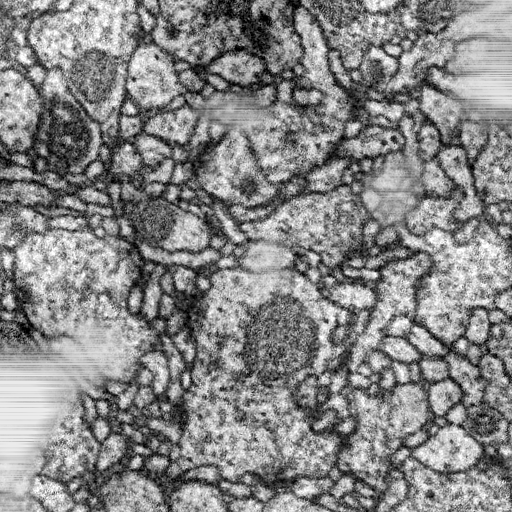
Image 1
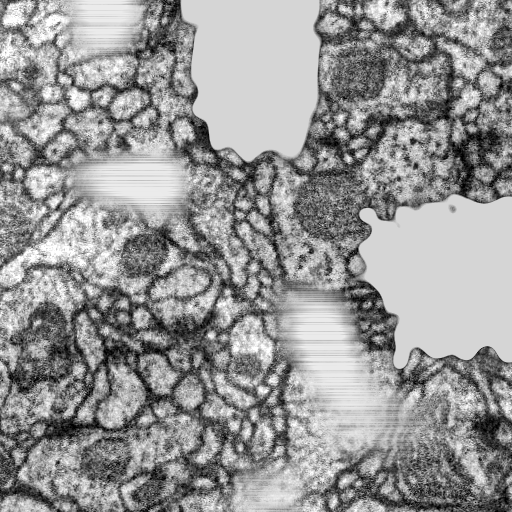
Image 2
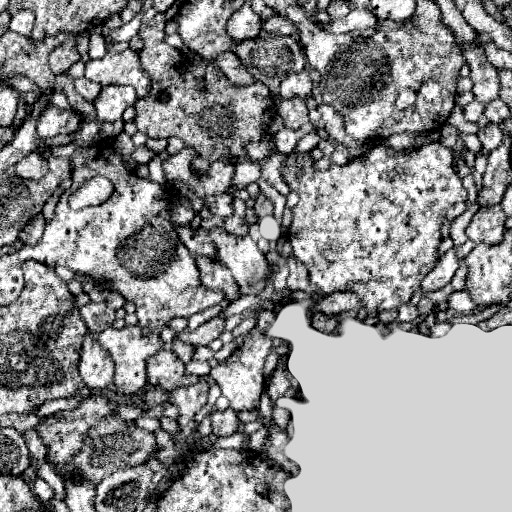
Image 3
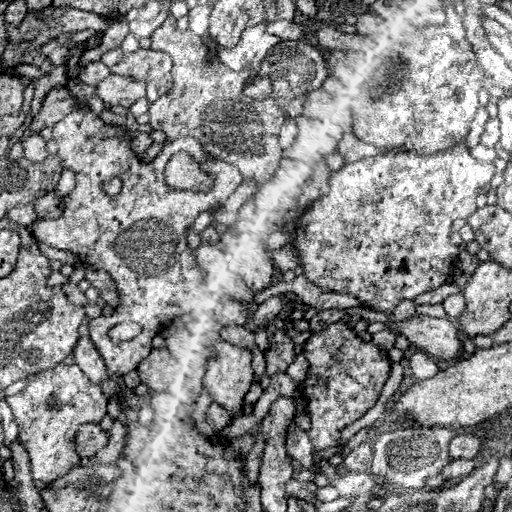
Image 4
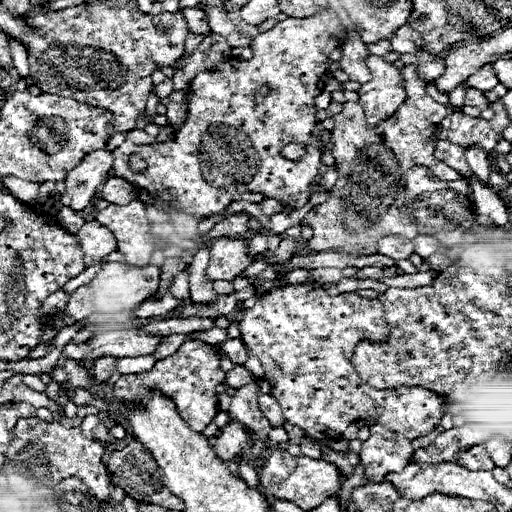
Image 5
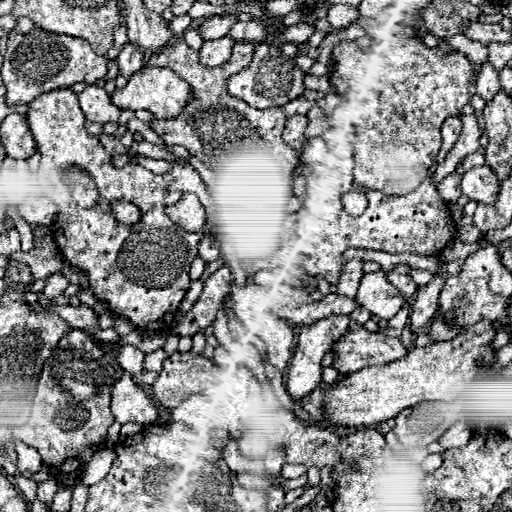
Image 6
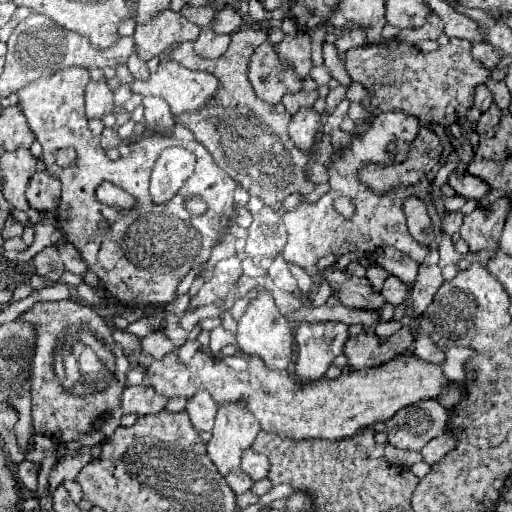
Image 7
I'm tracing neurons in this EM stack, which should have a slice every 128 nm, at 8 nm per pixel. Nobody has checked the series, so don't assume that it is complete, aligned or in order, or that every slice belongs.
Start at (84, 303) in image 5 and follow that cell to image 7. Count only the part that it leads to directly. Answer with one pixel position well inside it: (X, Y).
(256, 465)

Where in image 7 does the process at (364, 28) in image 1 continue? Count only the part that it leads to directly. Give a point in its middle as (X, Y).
(43, 192)

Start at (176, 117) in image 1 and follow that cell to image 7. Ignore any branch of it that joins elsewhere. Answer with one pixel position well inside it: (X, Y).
(334, 408)

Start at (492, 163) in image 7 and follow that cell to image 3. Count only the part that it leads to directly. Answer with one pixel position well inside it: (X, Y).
(487, 87)

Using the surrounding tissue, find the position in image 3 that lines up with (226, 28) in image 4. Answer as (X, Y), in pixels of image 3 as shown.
(205, 25)

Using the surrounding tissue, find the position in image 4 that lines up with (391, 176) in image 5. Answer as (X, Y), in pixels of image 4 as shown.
(238, 107)

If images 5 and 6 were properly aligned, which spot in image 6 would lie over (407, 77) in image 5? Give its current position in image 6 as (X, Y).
(133, 63)

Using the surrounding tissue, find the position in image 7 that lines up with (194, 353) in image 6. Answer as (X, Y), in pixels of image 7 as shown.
(197, 344)

